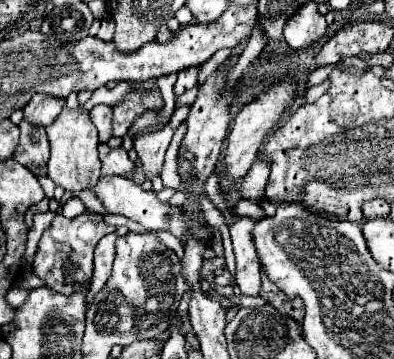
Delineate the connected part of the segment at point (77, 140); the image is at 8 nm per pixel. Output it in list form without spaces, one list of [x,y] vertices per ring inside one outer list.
[[[73,109],[67,113],[61,113],[53,125],[47,127],[51,157],[47,163],[47,177],[55,183],[55,187],[63,187],[65,191],[83,191],[91,189],[95,181],[99,181],[99,169],[101,161],[97,157],[97,129],[89,119],[89,113],[83,113],[81,109]]]

